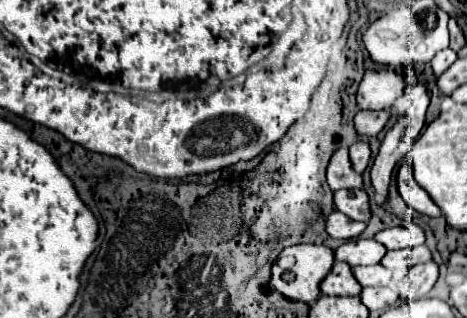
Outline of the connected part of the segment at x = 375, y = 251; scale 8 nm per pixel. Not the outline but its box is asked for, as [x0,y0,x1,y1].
[336,238,386,266]

